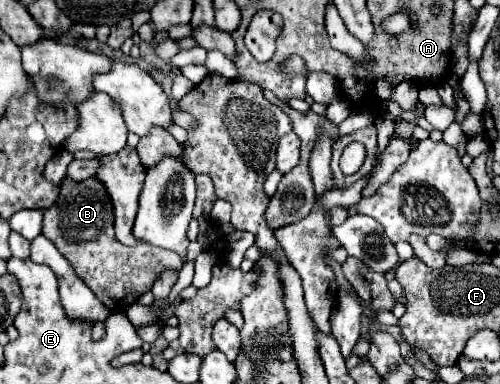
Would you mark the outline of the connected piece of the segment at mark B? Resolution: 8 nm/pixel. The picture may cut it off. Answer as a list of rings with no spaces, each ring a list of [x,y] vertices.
[[[95,178],[85,180],[85,184],[73,184],[71,180],[61,182],[57,204],[45,210],[41,234],[49,238],[71,262],[75,274],[79,274],[79,278],[93,290],[93,294],[105,306],[111,306],[111,312],[127,310],[143,292],[153,288],[155,280],[165,270],[181,272],[183,268],[183,260],[177,252],[169,252],[157,246],[131,248],[115,240],[113,206],[109,204],[109,196],[105,196],[105,188],[101,188],[101,182]]]

